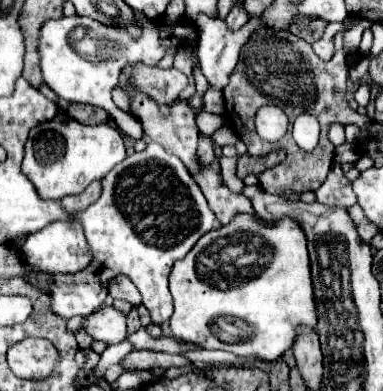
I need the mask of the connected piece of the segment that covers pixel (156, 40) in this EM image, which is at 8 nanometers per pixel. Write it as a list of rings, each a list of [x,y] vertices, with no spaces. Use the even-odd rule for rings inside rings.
[[[63,17],[63,19],[51,19],[41,29],[41,41],[39,41],[39,55],[41,55],[41,71],[45,83],[67,103],[87,103],[93,107],[105,109],[117,123],[117,127],[133,137],[143,139],[143,127],[141,123],[131,117],[129,113],[123,113],[117,105],[113,105],[111,91],[119,83],[119,75],[127,65],[145,63],[145,65],[157,65],[171,49],[189,47],[193,51],[193,69],[197,65],[197,29],[195,23],[187,17],[181,17],[179,21],[149,21],[149,19],[135,19],[135,23],[141,27],[139,37],[131,37],[121,27],[107,27],[103,23],[95,23],[87,17]]]

